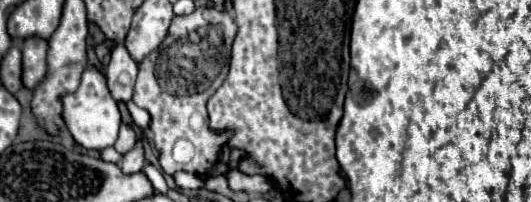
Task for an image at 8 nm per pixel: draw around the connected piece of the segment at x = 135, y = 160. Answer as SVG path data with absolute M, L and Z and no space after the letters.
M140 141L136 143L136 147L134 147L132 151L128 151L128 153L122 157L122 161L118 163L118 167L120 167L126 175L132 175L132 173L142 171L142 167L144 167L144 147L142 147Z

